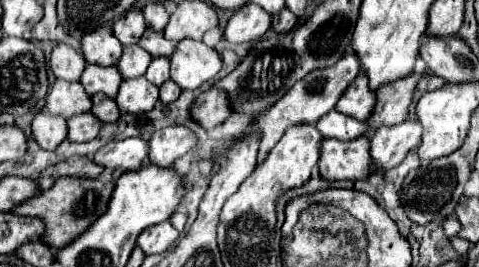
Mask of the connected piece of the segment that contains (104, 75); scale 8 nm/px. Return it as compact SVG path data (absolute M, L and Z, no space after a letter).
M92 64L92 66L86 66L86 70L84 70L82 78L80 78L80 84L84 86L88 96L94 96L94 94L102 92L102 94L106 94L110 98L116 98L120 82L122 82L122 76L116 70L116 66L104 68L104 66Z

